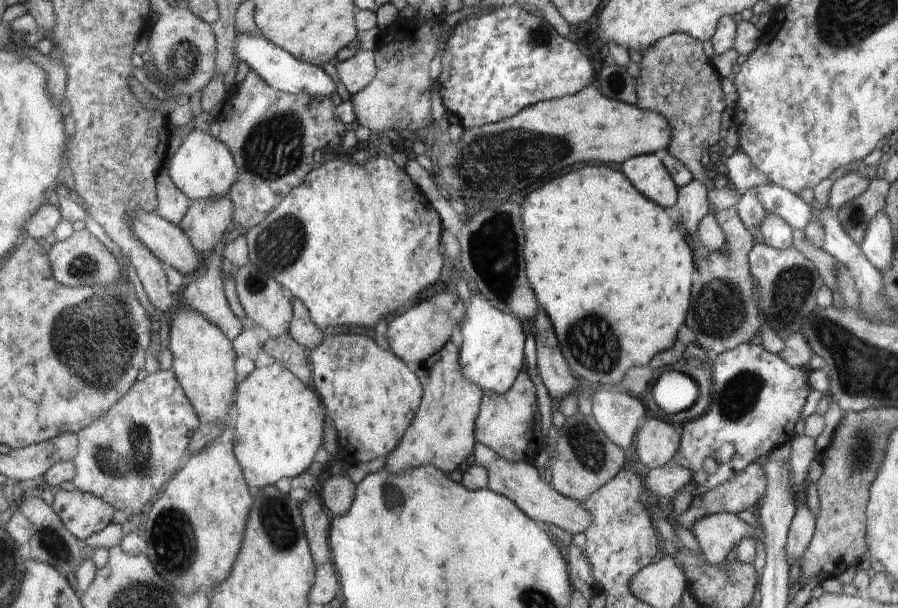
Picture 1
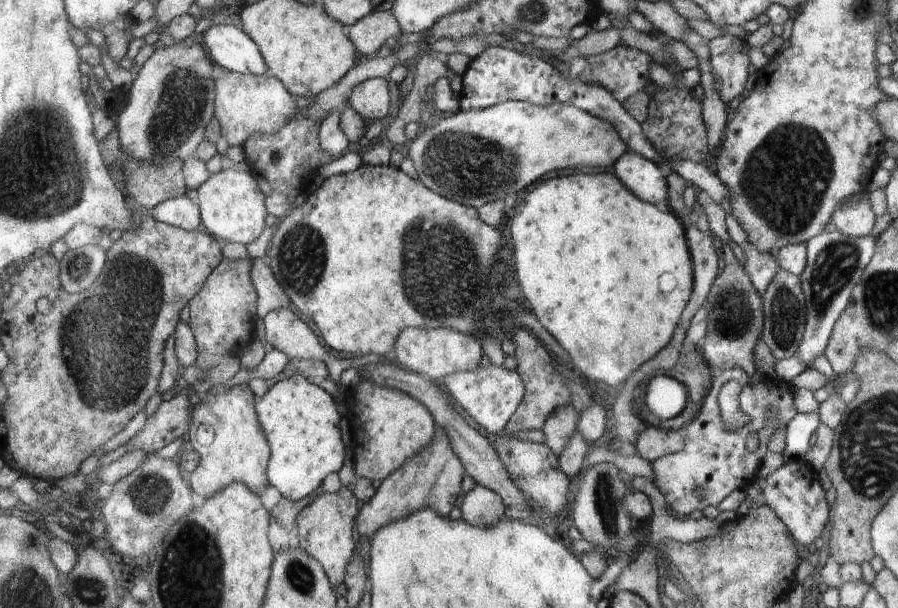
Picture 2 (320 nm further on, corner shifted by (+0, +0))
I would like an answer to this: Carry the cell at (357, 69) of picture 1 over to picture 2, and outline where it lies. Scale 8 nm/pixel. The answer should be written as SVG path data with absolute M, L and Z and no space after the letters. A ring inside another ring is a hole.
M383 78L365 80L358 83L349 96L349 106L360 113L367 125L388 114L390 94L386 83Z

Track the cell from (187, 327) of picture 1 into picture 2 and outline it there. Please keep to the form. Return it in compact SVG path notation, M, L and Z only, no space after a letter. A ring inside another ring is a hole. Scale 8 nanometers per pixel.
M212 384L202 397L200 405L192 406L192 420L186 438L199 454L198 466L188 474L190 484L200 500L210 499L233 483L246 485L253 493L260 493L270 486L267 467L271 446L261 427L260 417L254 410L254 394L248 384L228 389L225 385Z

